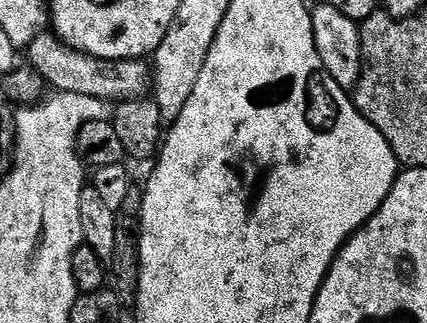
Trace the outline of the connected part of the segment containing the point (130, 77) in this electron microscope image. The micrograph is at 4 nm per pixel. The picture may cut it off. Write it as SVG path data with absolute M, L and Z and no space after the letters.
M52 31L38 35L27 46L28 53L28 64L40 75L50 90L59 93L87 95L91 99L99 99L106 103L120 103L148 98L153 87L153 70L148 60L135 57L110 61L99 59L64 45L61 38Z

